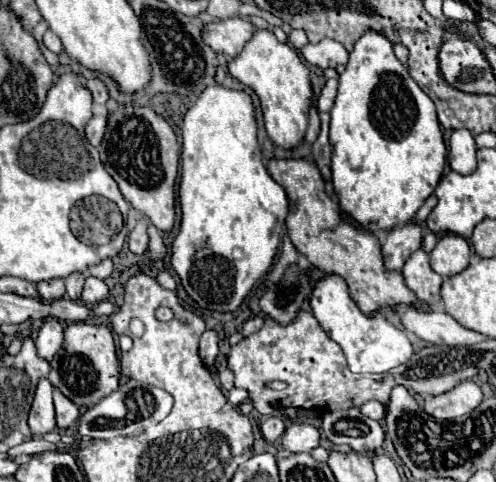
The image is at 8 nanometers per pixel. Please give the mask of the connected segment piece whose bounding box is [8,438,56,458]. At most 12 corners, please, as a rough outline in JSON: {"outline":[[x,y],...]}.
{"outline":[[42,438],[10,448],[8,456],[18,454],[40,454],[46,450],[56,450]]}

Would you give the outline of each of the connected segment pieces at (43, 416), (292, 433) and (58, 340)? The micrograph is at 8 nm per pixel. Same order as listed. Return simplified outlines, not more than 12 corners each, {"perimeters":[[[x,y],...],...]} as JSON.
{"perimeters":[[[52,384],[36,386],[28,426],[34,436],[56,428]],[[302,420],[282,436],[288,452],[312,452],[320,430]],[[46,318],[38,330],[36,348],[52,360],[62,348],[64,332],[56,318]]]}

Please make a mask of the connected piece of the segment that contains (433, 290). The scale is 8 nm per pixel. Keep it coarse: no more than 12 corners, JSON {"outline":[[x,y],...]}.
{"outline":[[422,248],[404,264],[406,286],[428,306],[440,304],[442,278]]}

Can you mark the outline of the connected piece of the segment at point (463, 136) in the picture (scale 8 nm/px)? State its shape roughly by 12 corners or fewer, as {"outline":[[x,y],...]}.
{"outline":[[468,130],[452,132],[448,164],[458,174],[476,170]]}

